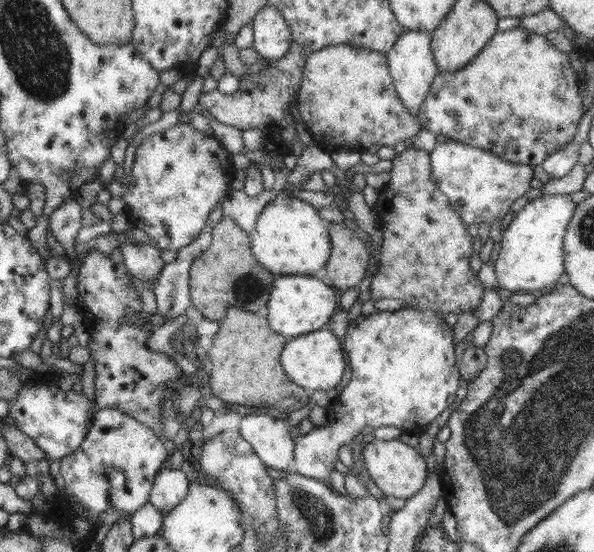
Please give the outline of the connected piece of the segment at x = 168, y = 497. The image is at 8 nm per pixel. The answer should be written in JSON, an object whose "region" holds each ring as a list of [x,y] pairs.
{"region":[[[167,465],[155,476],[148,502],[162,512],[171,511],[188,493],[190,481],[182,470],[173,470]]]}

